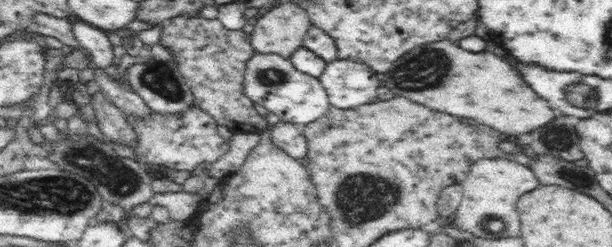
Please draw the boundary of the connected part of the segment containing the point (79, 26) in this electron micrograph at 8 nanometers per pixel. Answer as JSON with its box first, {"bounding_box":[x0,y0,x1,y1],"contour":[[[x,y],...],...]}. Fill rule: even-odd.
{"bounding_box":[70,20,115,85],"contour":[[[73,20],[70,24],[78,47],[87,50],[91,55],[91,62],[88,67],[76,74],[78,82],[84,85],[89,81],[96,80],[95,71],[113,66],[115,57],[112,51],[112,44],[107,38],[107,32],[84,21]]]}

